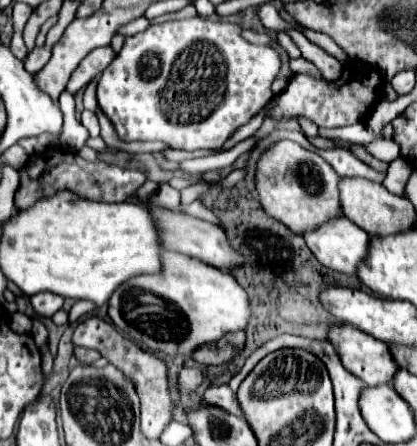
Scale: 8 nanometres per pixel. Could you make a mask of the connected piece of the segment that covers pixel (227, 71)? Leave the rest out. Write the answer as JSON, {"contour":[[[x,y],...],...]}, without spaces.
{"contour":[[[191,17],[191,19],[183,19],[183,21],[169,21],[169,23],[161,23],[161,25],[151,25],[147,27],[143,33],[137,33],[133,37],[127,37],[123,43],[123,49],[119,51],[119,55],[109,63],[109,67],[103,71],[99,85],[97,85],[97,101],[101,111],[109,117],[109,121],[113,123],[117,135],[121,141],[131,143],[131,141],[163,141],[167,143],[171,149],[183,149],[183,151],[197,151],[197,149],[221,149],[223,143],[229,139],[229,135],[239,129],[241,125],[249,123],[271,99],[273,99],[273,81],[277,79],[279,71],[281,71],[281,55],[275,47],[267,47],[267,45],[255,45],[249,43],[243,35],[241,35],[243,27],[231,21],[223,21],[223,19],[209,19],[209,17]]]}

